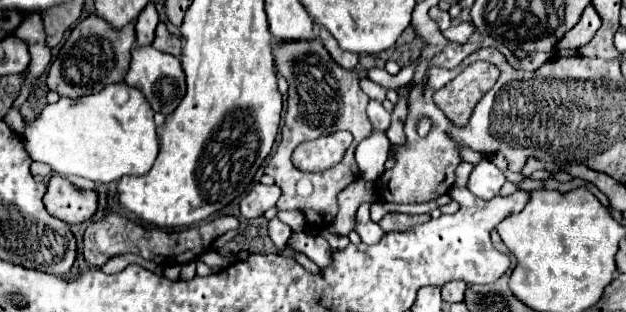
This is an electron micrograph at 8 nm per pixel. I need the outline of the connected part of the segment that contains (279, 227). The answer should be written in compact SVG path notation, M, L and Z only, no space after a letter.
M272 218L272 220L270 220L270 224L268 224L268 234L270 234L270 238L272 238L274 246L278 248L278 252L282 254L282 252L284 252L284 248L286 248L286 240L288 240L288 238L290 238L290 234L292 234L290 226L288 226L288 224L284 224L284 222L280 222L278 218Z

